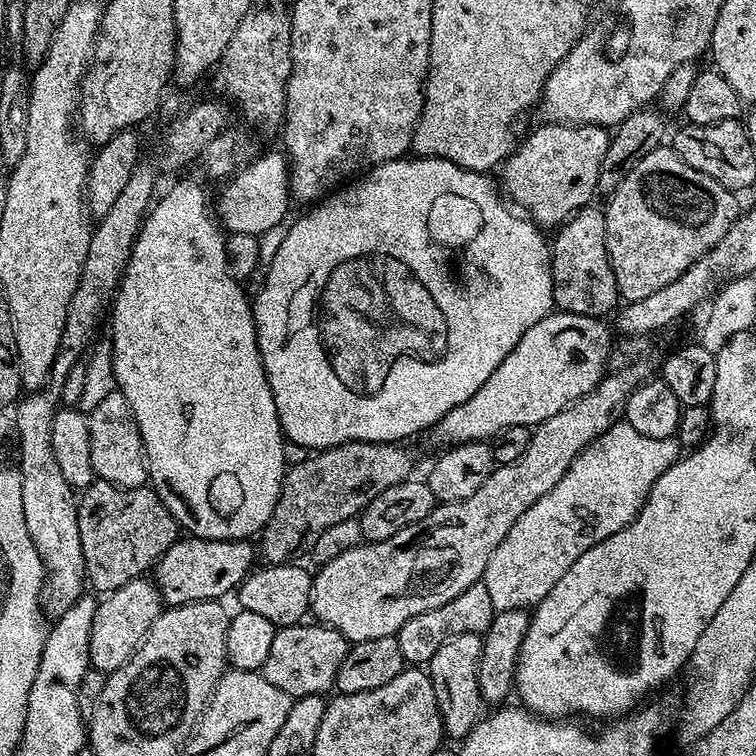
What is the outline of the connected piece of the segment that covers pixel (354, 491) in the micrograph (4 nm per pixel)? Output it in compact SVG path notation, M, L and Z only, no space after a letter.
M355 440L349 444L339 444L333 448L325 448L317 451L315 454L309 454L304 462L298 462L297 465L289 467L284 473L284 481L280 487L280 497L278 502L274 506L272 511L272 519L264 525L262 531L259 533L258 541L260 540L260 548L258 544L258 552L265 556L265 561L268 564L287 564L297 559L296 555L299 552L307 553L314 546L314 542L318 542L318 538L322 538L322 534L325 530L330 530L330 526L334 526L338 522L343 520L350 520L359 517L360 513L364 511L364 507L370 502L374 502L374 498L378 498L378 494L382 494L382 490L386 490L390 486L395 484L401 484L404 480L409 479L413 475L412 472L412 456L404 449L403 443L397 442L394 444L375 444L374 442L362 442L361 440Z

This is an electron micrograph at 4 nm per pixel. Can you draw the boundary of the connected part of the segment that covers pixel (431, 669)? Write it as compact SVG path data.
M478 632L455 636L442 642L442 646L438 646L434 658L426 665L426 671L431 676L432 685L436 691L436 700L440 704L440 714L444 717L445 733L451 739L453 736L457 742L463 741L467 737L482 716L478 670L480 669L483 645L481 633Z

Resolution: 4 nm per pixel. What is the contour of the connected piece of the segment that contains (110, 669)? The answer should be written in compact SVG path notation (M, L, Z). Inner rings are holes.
M133 578L113 587L103 601L97 603L94 622L90 630L88 658L95 671L105 674L115 673L125 664L140 646L140 641L148 633L156 617L162 611L162 595L151 579Z

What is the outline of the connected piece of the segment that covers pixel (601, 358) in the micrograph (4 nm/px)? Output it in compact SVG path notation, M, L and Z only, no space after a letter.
M553 310L549 312L546 318L542 318L542 322L534 322L534 326L530 326L530 330L526 330L526 334L522 334L522 338L518 338L518 346L514 346L514 350L510 350L510 354L506 354L506 358L502 362L502 366L498 366L498 370L494 370L494 374L490 374L490 378L486 378L486 382L480 389L478 390L478 394L474 394L470 398L466 398L466 402L462 402L462 406L454 406L454 410L450 410L446 413L446 415L440 419L440 423L435 425L434 433L436 432L436 440L440 444L440 446L455 446L457 444L469 444L472 440L482 440L485 442L491 441L493 436L498 434L498 430L506 430L506 426L535 426L537 424L541 424L543 420L546 418L554 418L554 414L558 414L558 410L562 410L566 406L570 406L579 396L585 396L586 394L590 394L590 390L594 390L594 386L598 386L598 382L604 379L606 375L606 369L608 368L608 354L612 350L612 345L614 343L613 333L610 331L608 333L608 328L604 325L605 321L598 316L583 316L582 314L570 314L569 312L561 312L559 310Z

